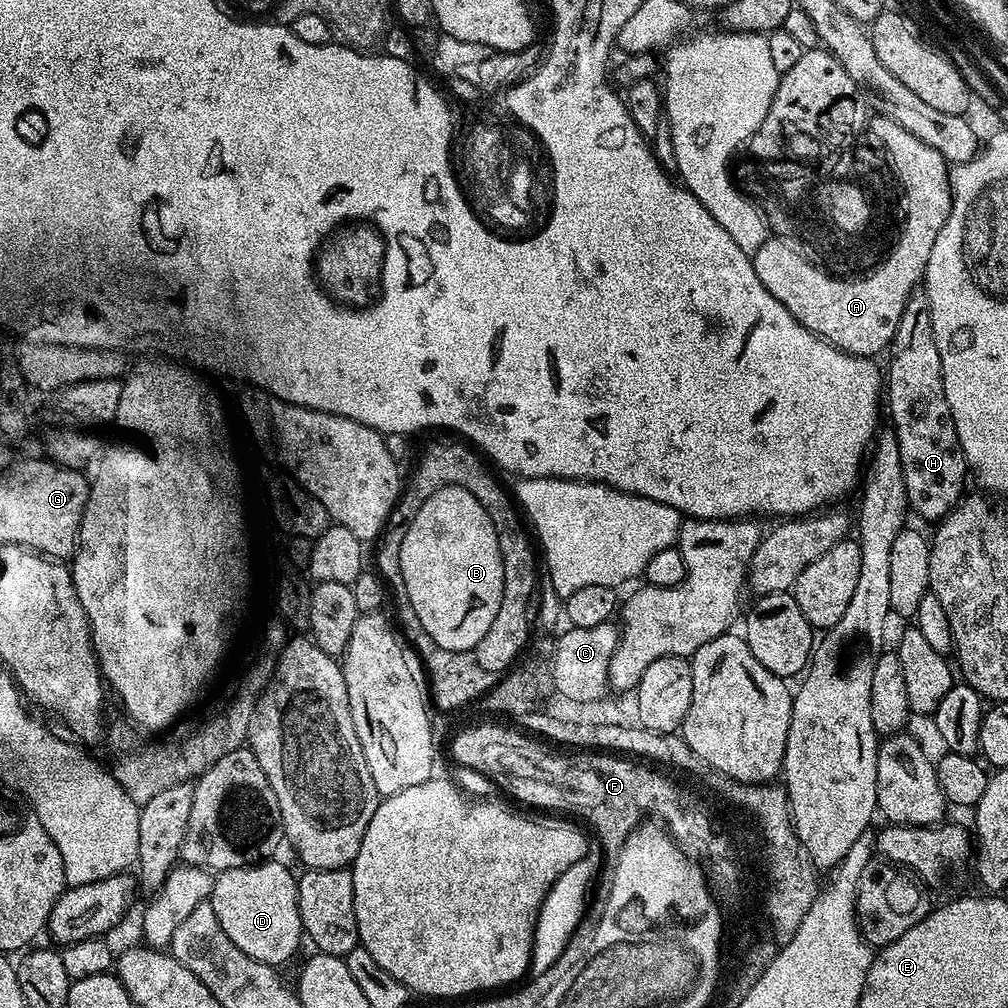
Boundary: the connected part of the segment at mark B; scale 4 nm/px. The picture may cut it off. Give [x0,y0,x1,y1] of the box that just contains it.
[399,484,504,652]

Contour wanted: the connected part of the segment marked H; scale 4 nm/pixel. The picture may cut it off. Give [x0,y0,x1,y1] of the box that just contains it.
[886,290,970,522]

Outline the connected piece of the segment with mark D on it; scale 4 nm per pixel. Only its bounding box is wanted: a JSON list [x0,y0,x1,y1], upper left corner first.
[210,862,304,966]

